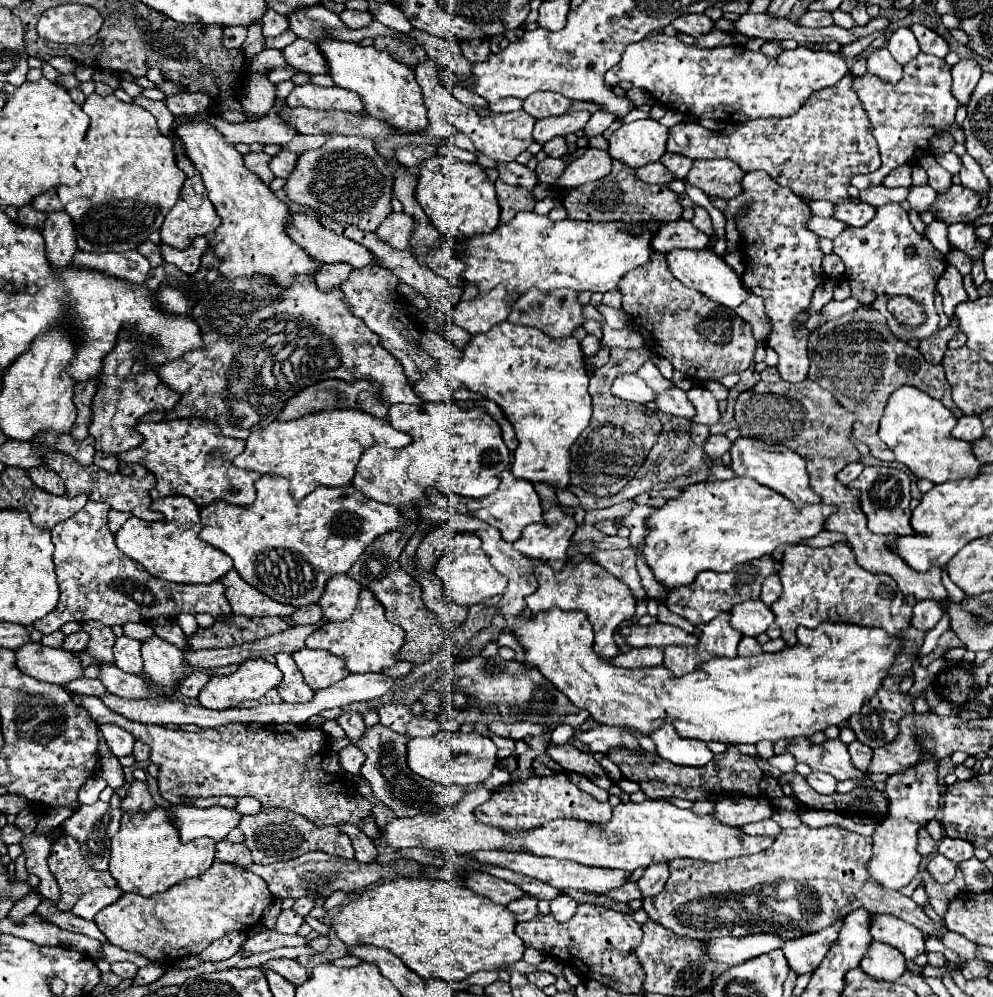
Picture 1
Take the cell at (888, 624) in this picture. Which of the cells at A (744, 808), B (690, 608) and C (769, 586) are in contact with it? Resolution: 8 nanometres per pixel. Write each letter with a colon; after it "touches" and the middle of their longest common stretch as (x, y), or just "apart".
A: apart
B: touches (781, 566)
C: touches (781, 590)

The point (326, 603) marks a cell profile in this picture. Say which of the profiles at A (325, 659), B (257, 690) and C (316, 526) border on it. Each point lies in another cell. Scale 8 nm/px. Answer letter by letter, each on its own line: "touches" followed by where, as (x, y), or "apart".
A: apart
B: apart
C: touches (326, 584)

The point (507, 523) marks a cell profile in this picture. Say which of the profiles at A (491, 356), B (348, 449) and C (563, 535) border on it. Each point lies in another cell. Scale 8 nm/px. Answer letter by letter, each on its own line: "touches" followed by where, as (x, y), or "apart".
A: touches (520, 477)
B: apart
C: touches (531, 524)

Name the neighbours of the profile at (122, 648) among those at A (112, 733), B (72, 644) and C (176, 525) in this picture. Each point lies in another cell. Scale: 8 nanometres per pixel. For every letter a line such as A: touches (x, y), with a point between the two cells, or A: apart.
A: apart
B: apart
C: apart

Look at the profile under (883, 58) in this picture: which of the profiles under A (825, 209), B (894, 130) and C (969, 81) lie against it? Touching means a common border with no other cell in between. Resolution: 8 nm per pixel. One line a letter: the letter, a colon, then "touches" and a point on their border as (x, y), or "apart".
A: apart
B: touches (885, 80)
C: apart

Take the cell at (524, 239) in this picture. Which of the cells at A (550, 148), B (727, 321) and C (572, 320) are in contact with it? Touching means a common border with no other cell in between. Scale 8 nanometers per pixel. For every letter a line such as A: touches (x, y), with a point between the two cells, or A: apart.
A: apart
B: touches (634, 269)
C: touches (550, 291)

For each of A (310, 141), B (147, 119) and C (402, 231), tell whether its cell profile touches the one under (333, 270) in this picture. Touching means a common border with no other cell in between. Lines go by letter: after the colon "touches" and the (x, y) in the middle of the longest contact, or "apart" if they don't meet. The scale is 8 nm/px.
A: apart
B: apart
C: apart

